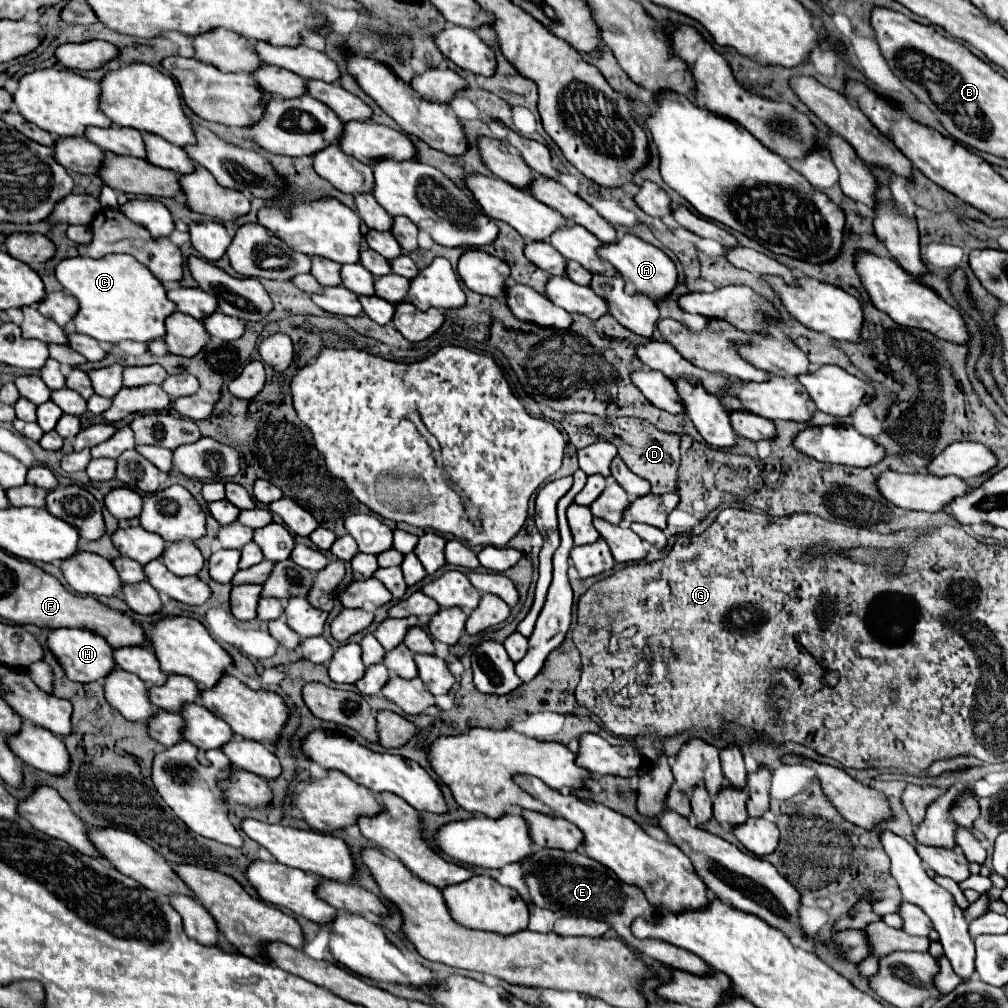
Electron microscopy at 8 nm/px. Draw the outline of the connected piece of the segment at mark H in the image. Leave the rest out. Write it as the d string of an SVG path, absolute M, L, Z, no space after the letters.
M57 628L51 630L47 636L47 646L51 650L51 654L57 658L57 662L61 664L61 668L65 670L69 680L75 682L95 682L99 678L105 676L105 672L109 672L109 668L113 668L113 658L111 652L113 648L105 642L105 638L101 638L99 634L91 632L91 630L83 630L83 628Z

